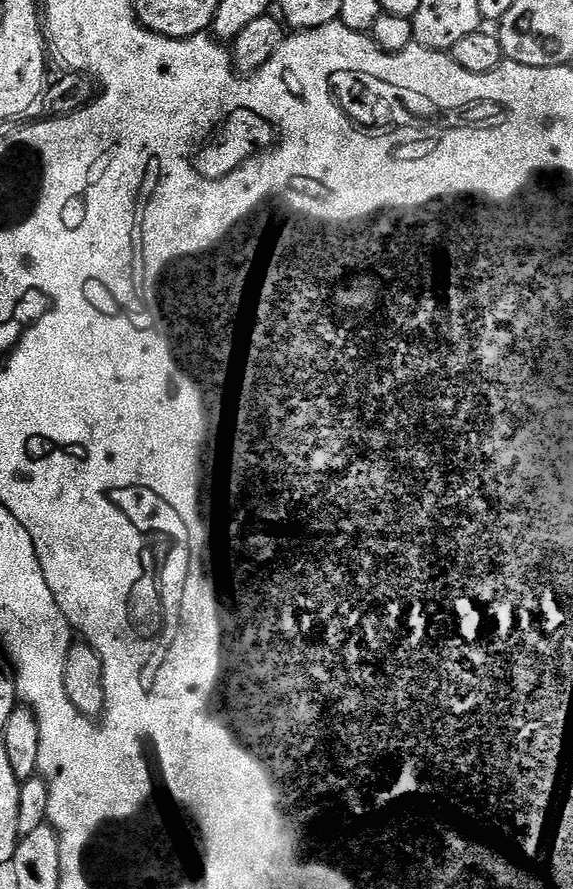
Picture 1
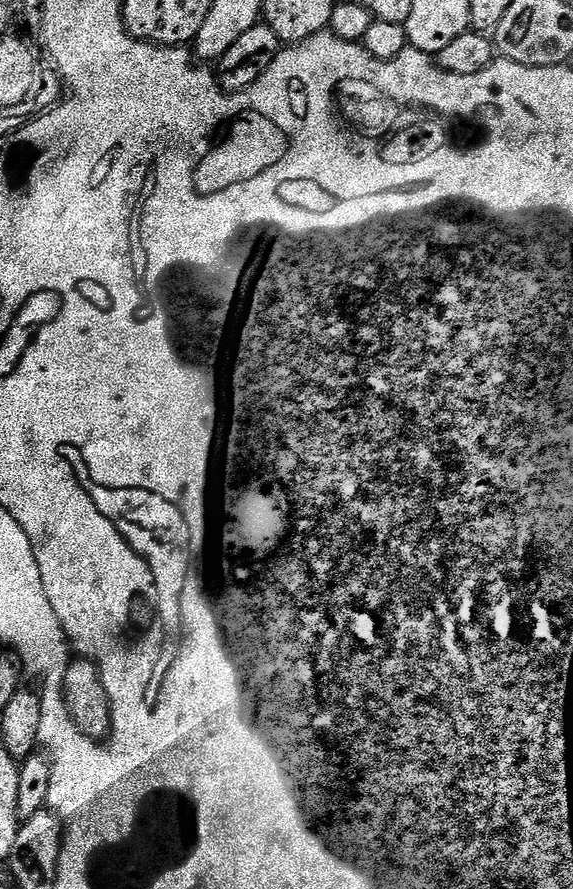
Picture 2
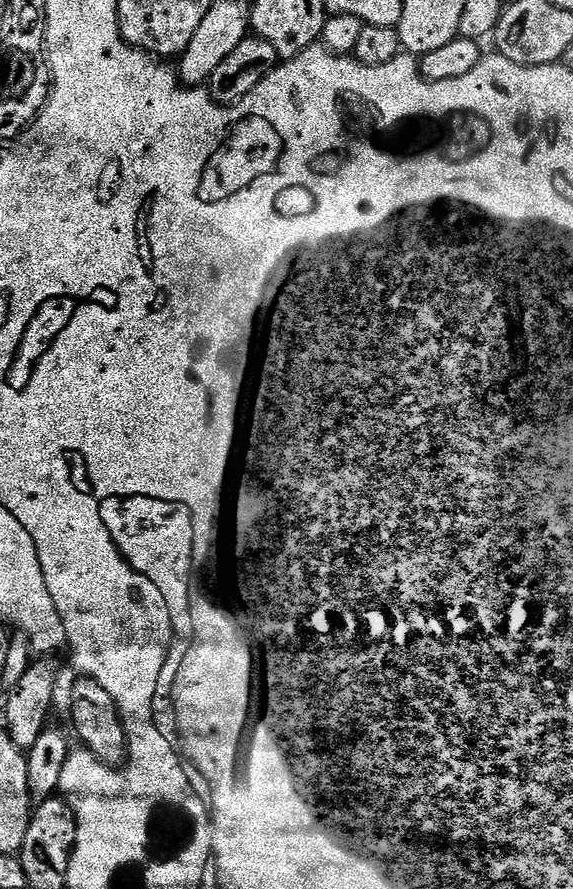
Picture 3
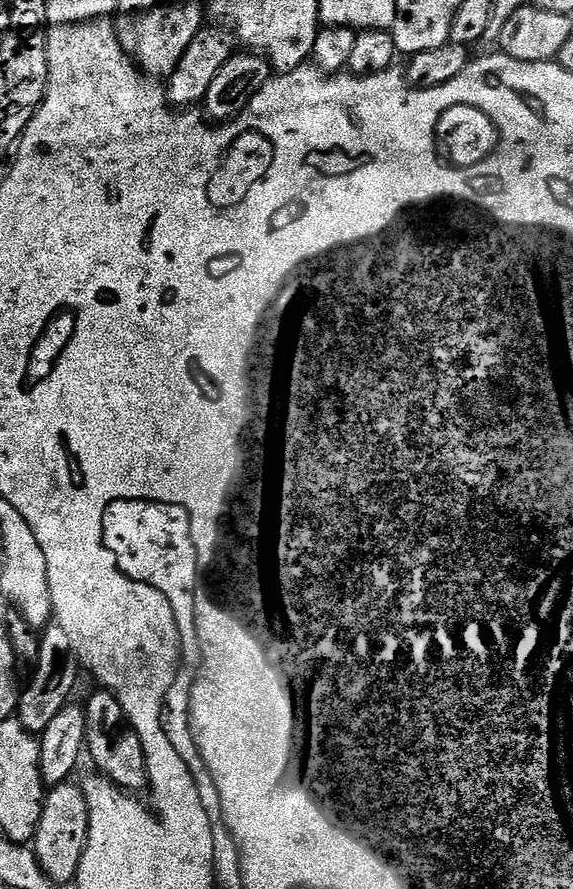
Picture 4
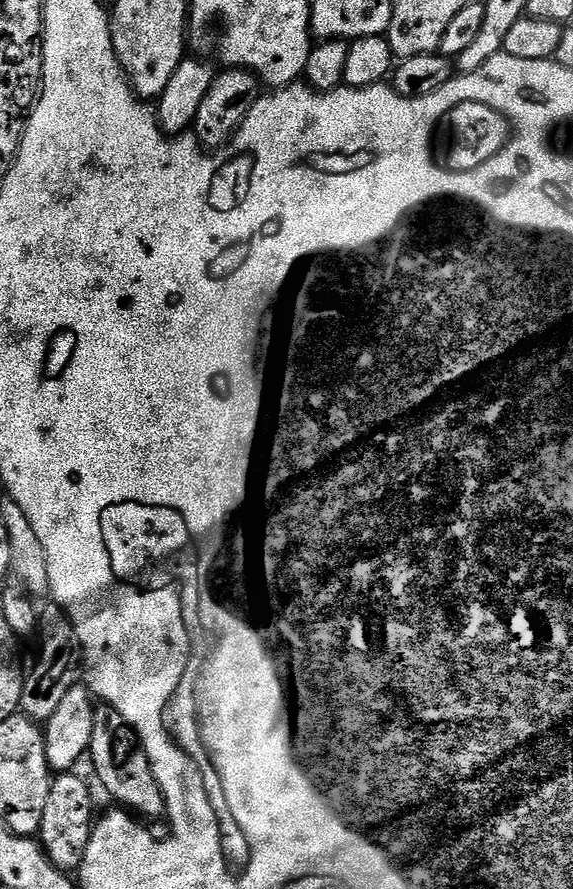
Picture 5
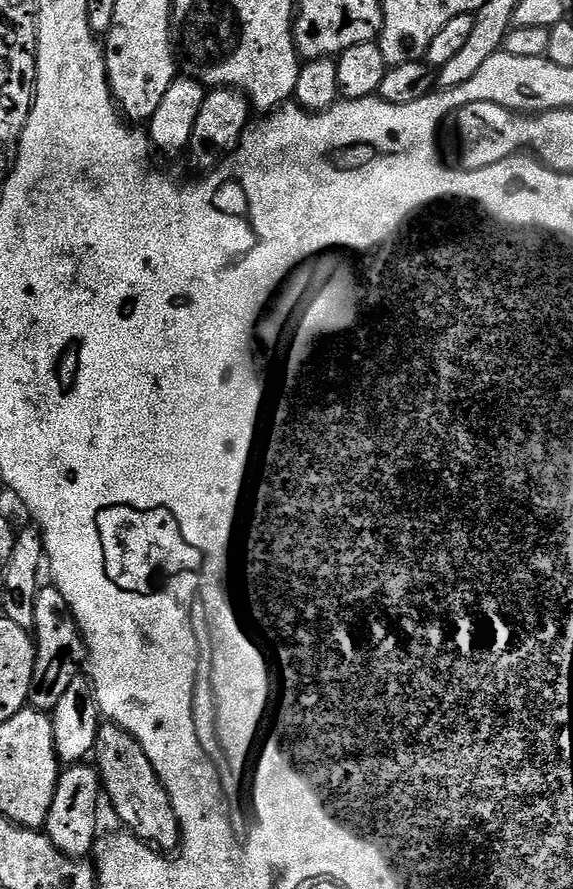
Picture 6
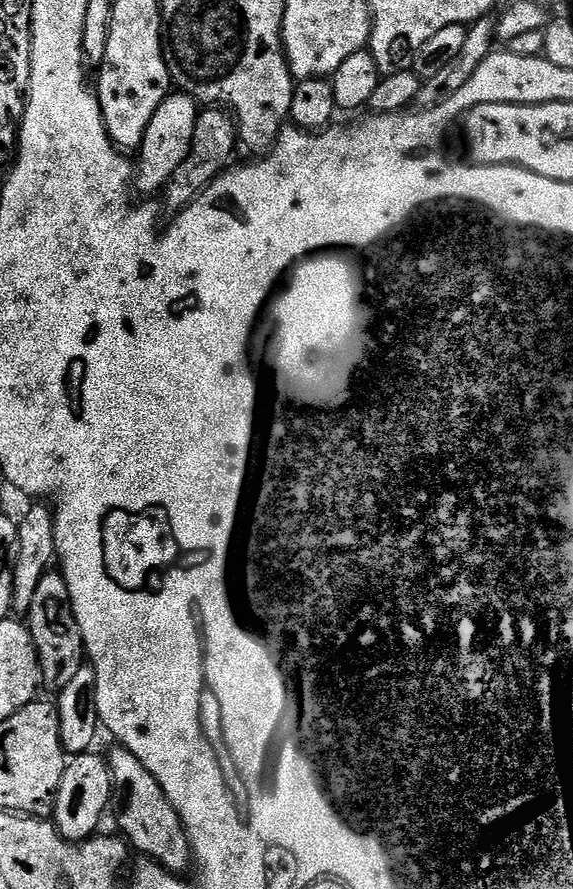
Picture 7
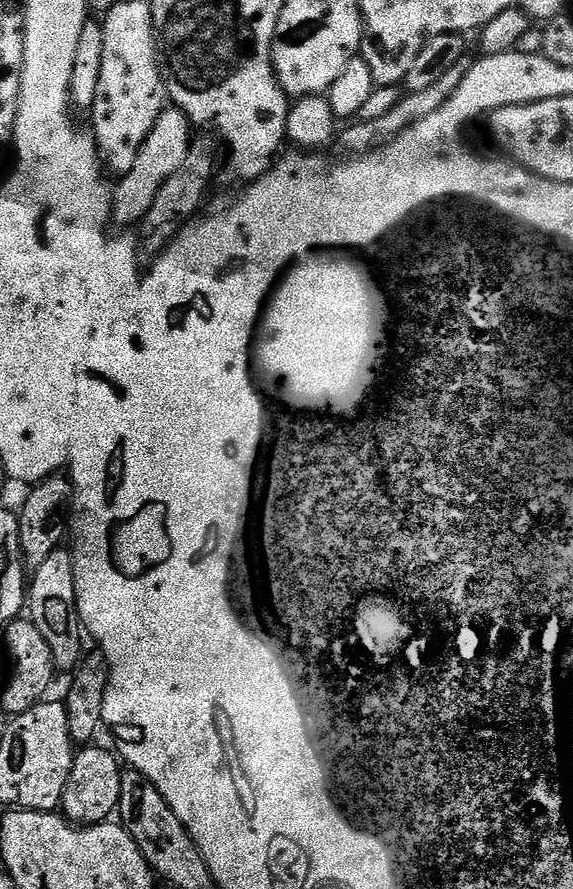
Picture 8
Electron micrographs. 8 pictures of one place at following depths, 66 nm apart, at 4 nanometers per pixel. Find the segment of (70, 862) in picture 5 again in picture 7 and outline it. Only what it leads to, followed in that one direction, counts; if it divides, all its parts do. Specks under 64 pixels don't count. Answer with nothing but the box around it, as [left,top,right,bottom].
[51,750,114,844]

